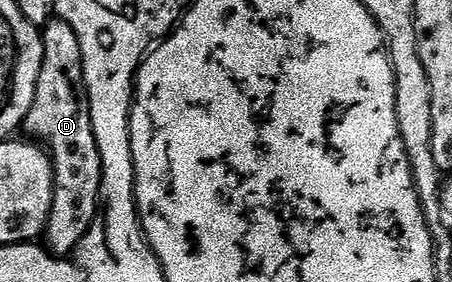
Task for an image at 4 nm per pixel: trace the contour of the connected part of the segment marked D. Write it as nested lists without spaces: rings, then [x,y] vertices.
[[[56,17],[41,28],[41,34],[41,73],[37,77],[33,105],[22,130],[28,131],[32,140],[42,144],[51,157],[55,184],[53,205],[47,218],[45,246],[52,255],[67,257],[78,248],[85,233],[89,233],[89,225],[93,225],[93,217],[99,211],[101,153],[97,153],[97,141],[93,137],[89,117],[87,90],[83,87],[81,41],[77,41],[77,33],[73,33],[64,19]]]

